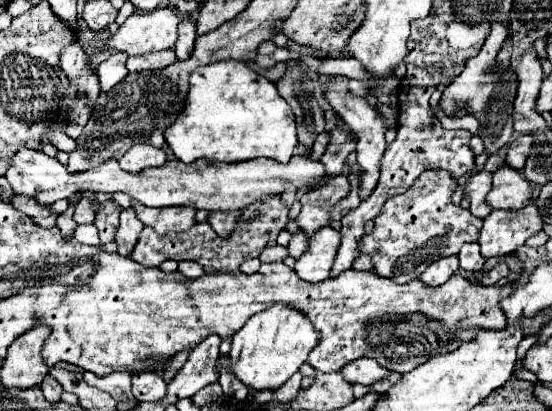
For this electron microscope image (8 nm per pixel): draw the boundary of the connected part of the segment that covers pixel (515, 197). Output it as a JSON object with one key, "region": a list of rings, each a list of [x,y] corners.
{"region":[[[506,163],[492,173],[492,189],[488,193],[488,205],[492,209],[520,209],[532,199],[530,183]]]}

